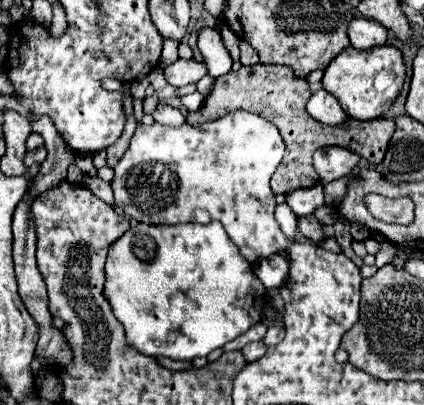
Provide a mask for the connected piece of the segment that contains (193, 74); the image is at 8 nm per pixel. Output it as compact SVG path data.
M176 60L174 64L170 64L164 70L164 76L168 80L168 84L172 86L186 86L186 84L196 84L200 78L204 78L208 74L208 68L204 62L196 62L196 60Z

